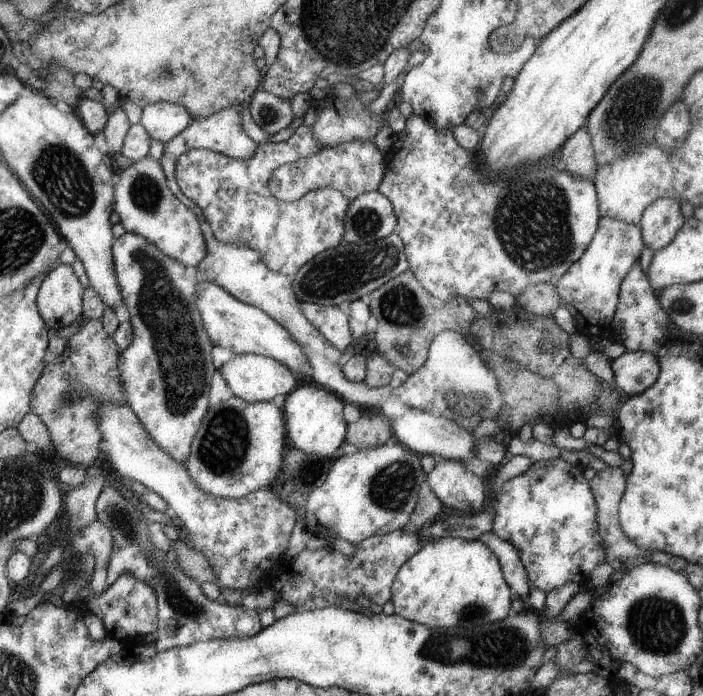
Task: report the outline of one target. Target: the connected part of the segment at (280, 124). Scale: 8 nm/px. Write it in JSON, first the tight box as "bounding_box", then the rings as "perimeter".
{"bounding_box":[248,89,292,134],"perimeter":[[[264,89],[252,96],[248,106],[252,119],[266,134],[276,134],[292,122],[292,104],[282,97],[268,93]]]}

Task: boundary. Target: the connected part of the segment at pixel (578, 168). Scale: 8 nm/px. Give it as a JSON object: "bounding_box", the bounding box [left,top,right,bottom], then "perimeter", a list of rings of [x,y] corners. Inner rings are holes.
{"bounding_box":[555,126,597,183],"perimeter":[[[586,126],[580,128],[580,131],[577,131],[563,145],[563,148],[560,148],[555,163],[563,172],[586,178],[595,183],[597,163],[592,147],[592,138],[590,138],[590,132]]]}

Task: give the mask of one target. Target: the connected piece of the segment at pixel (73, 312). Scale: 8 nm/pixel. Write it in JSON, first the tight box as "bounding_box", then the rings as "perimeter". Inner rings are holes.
{"bounding_box":[36,265,84,332],"perimeter":[[[71,265],[54,268],[45,276],[38,288],[36,304],[51,332],[79,322],[84,292]]]}

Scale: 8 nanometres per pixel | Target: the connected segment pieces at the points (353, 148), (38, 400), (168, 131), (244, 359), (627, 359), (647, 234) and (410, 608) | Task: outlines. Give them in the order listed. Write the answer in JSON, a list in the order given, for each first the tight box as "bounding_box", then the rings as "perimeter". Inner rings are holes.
[{"bounding_box":[270,140,387,202],"perimeter":[[[354,140],[332,147],[323,147],[316,154],[276,168],[271,176],[270,190],[280,201],[295,202],[308,192],[334,188],[352,201],[360,194],[378,191],[387,172],[385,156],[386,154],[380,152],[374,141],[368,142],[368,140]]]},{"bounding_box":[31,320,126,469],"perimeter":[[[86,320],[80,330],[70,339],[66,340],[65,350],[56,357],[40,376],[34,389],[34,399],[31,401],[31,412],[42,420],[50,434],[50,440],[54,448],[63,460],[77,468],[87,469],[102,460],[100,442],[103,442],[103,432],[100,432],[96,412],[100,408],[100,402],[108,398],[108,402],[126,403],[124,388],[122,388],[122,376],[119,371],[119,357],[121,350],[115,344],[112,336],[108,336],[101,320]]]},{"bounding_box":[140,103,193,145],"perimeter":[[[155,103],[143,108],[140,124],[147,129],[152,140],[164,145],[191,127],[193,118],[187,108],[172,103]]]},{"bounding_box":[218,354,298,403],"perimeter":[[[235,354],[226,366],[222,366],[222,370],[218,368],[218,373],[224,378],[234,397],[249,403],[272,401],[278,395],[288,396],[298,386],[296,376],[284,364],[261,355]]]},{"bounding_box":[609,351,660,397],"perimeter":[[[626,351],[620,358],[609,359],[614,382],[625,396],[634,397],[651,388],[659,379],[660,358],[643,351]]]},{"bounding_box":[639,199,686,252],"perimeter":[[[659,199],[647,207],[639,223],[643,241],[656,252],[668,247],[686,223],[680,202],[674,199]]]},{"bounding_box":[392,538,512,628],"perimeter":[[[432,538],[400,568],[392,584],[392,604],[395,615],[408,621],[435,628],[474,628],[488,622],[502,622],[512,606],[512,594],[500,572],[499,558],[480,540],[462,538]]]}]

